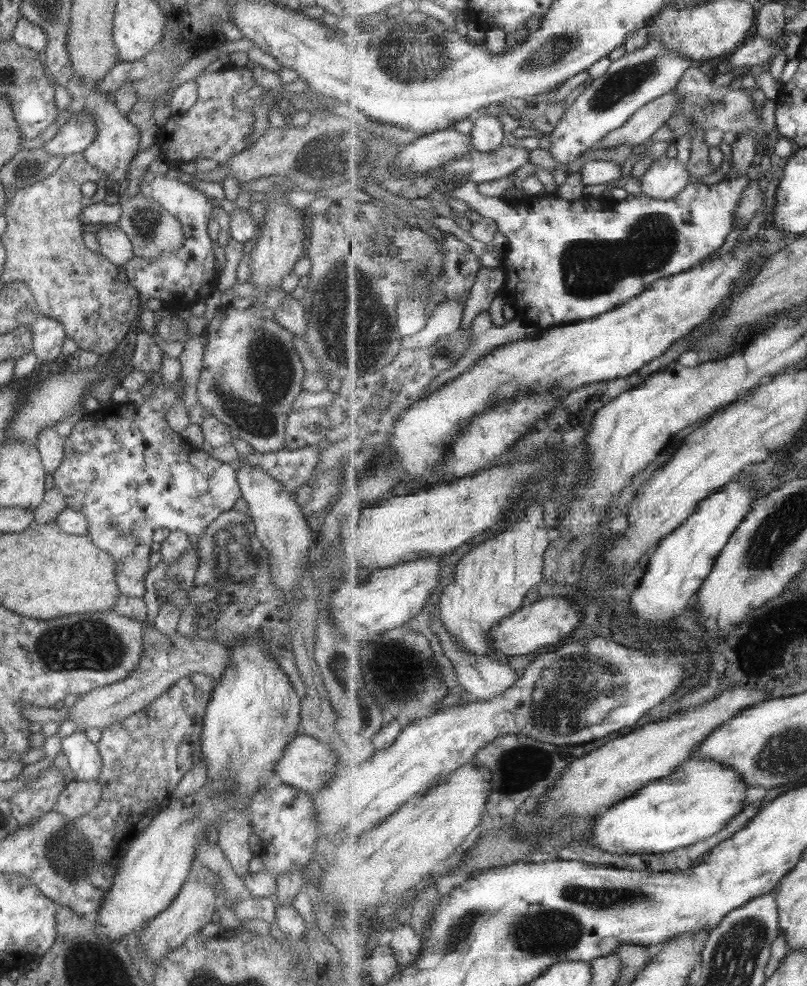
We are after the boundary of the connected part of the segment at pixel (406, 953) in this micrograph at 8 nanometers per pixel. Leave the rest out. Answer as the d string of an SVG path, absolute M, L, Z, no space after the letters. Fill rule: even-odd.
M403 920L403 926L395 928L395 932L385 934L383 939L394 951L399 966L411 966L423 952L423 941L415 928Z

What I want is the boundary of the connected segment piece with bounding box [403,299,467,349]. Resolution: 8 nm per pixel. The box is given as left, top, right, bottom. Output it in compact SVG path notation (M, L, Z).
M459 299L439 303L418 333L404 337L404 348L426 349L432 344L438 343L442 336L454 333L462 326L466 303Z

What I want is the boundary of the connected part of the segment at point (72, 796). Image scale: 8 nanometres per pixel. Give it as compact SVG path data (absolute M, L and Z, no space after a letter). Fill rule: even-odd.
M67 781L67 786L59 793L56 811L64 814L68 821L87 814L100 799L100 785L93 781Z

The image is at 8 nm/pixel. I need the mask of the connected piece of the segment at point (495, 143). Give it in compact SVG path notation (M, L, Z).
M480 114L474 118L474 126L470 132L473 148L481 152L491 152L503 146L505 128L496 116Z

